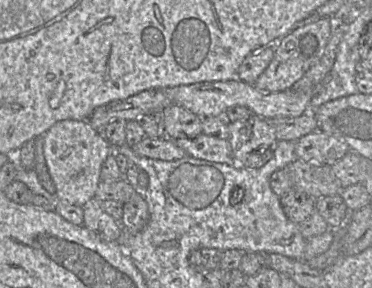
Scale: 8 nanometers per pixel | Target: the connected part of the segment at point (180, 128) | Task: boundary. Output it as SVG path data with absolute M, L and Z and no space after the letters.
M178 105L163 109L165 137L177 140L195 138L202 133L202 119L198 115Z

